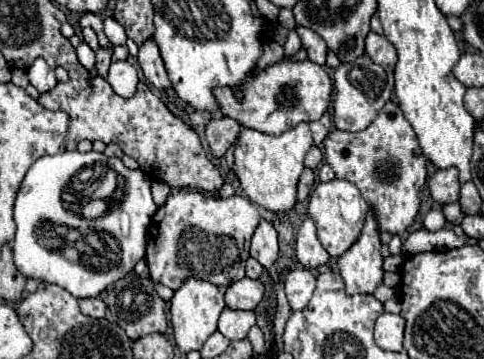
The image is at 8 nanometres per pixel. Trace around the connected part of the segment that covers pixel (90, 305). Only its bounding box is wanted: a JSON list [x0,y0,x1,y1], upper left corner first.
[79,298,105,318]

